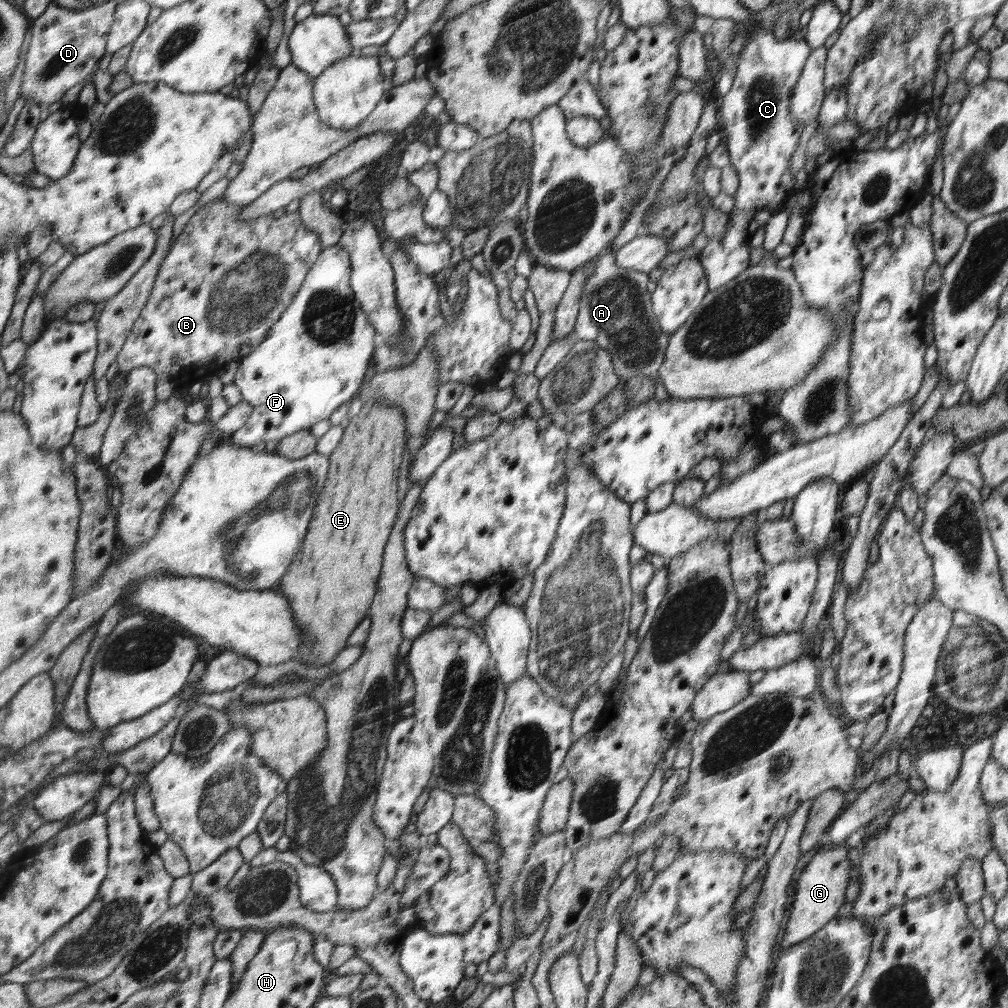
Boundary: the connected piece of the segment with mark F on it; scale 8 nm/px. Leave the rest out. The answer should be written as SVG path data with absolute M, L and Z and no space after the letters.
M339 243L323 248L300 290L280 315L280 320L272 325L265 341L240 361L233 383L239 388L242 401L253 406L253 412L245 426L230 436L230 442L251 448L254 445L276 446L280 440L308 430L319 420L328 420L332 412L352 400L362 386L374 352L376 329L367 321L365 311L361 304L356 304L355 293L350 290L352 278L348 253Z

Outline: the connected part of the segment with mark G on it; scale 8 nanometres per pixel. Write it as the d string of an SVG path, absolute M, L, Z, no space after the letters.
M827 844L815 856L812 856L812 860L798 878L792 912L790 912L782 939L781 952L804 943L806 939L816 935L826 923L830 923L834 919L840 906L844 904L848 878L850 878L850 860L848 860L846 845L836 848L836 846Z

